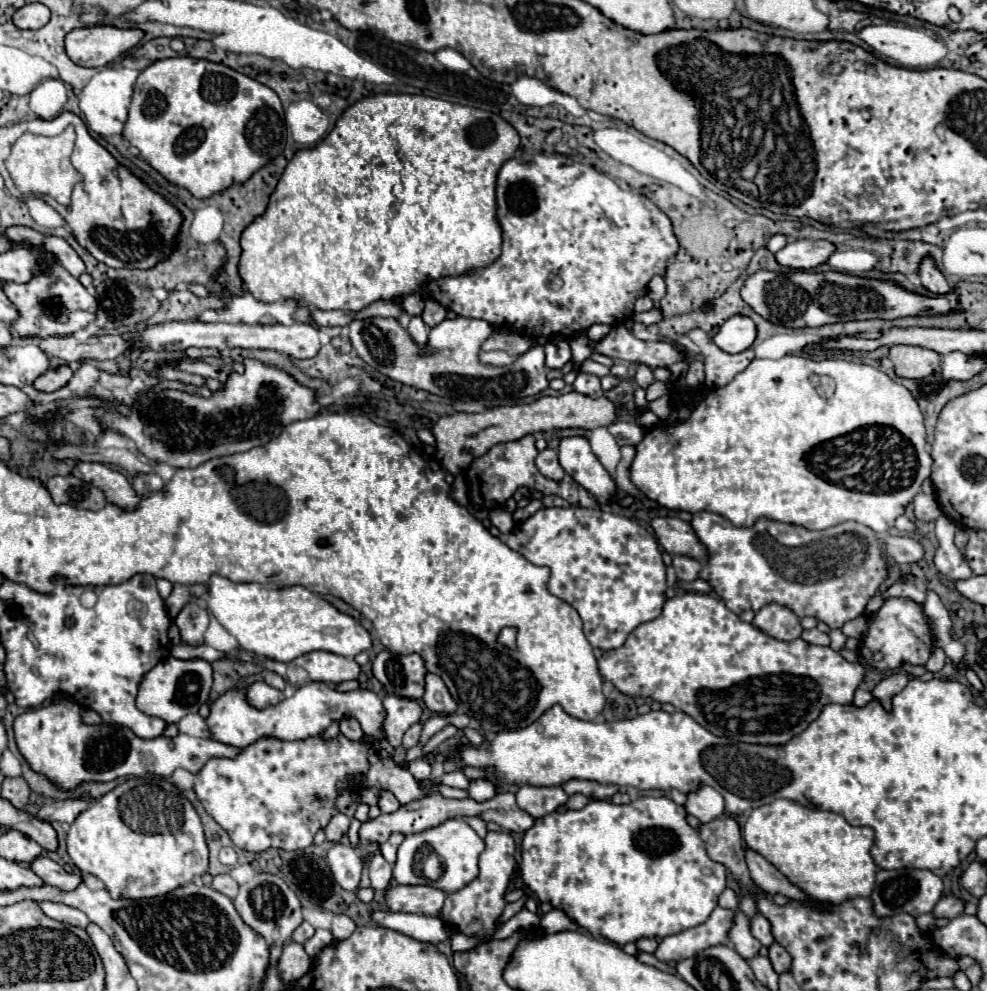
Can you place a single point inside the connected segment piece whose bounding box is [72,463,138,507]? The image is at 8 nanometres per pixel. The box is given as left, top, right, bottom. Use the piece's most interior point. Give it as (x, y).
(117, 486)

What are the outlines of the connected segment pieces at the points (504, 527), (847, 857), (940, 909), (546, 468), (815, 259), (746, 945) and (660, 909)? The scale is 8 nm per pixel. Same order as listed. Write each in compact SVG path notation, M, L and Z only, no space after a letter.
M494 509L494 511L490 511L488 513L488 519L490 519L490 523L492 523L492 527L496 527L500 533L504 533L504 535L508 535L510 531L512 531L512 527L514 527L514 519L512 513L506 511L506 509Z
M776 799L752 811L742 835L750 849L772 863L792 885L818 901L842 903L844 899L870 897L872 893L878 867L870 857L874 843L870 827L854 827L838 813L808 809L790 799Z
M954 895L952 897L942 897L940 903L936 903L936 907L934 907L934 915L936 917L954 919L954 917L958 917L958 915L964 913L964 905L966 905L966 901L958 899Z
M544 449L544 451L538 453L538 457L536 457L536 467L538 467L538 471L540 471L544 477L548 477L548 479L562 481L562 477L564 477L564 469L560 467L558 455L556 455L556 451L552 451L552 449Z
M796 239L786 243L778 253L776 261L782 267L808 271L822 263L826 263L828 255L834 251L834 245L828 241L812 241L812 239Z
M740 911L736 913L736 923L734 923L732 931L730 931L730 941L732 941L734 949L736 949L746 961L754 959L754 957L758 955L760 947L762 947L760 941L754 939L752 933L750 933L750 919L748 919L746 915L742 915Z
M642 797L642 799L632 801L628 805L616 805L616 803L606 801L606 799L604 801L592 799L580 811L548 813L548 815L536 819L536 825L524 833L520 873L522 873L524 885L528 887L528 891L534 897L538 897L540 903L550 903L554 909L564 911L580 929L584 929L592 937L602 937L602 939L606 939L606 941L610 941L610 943L614 943L618 947L624 947L626 943L636 943L642 937L664 939L664 937L676 935L676 933L680 933L684 929L690 929L690 927L696 927L696 925L704 923L710 917L710 913L716 909L720 893L726 889L726 867L720 865L720 863L714 863L712 859L708 859L704 841L700 839L698 831L692 829L688 825L688 821L686 821L686 809L682 805L676 805L668 797Z

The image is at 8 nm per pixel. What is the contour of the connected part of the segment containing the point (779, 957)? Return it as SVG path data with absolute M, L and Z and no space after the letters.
M772 943L772 945L768 947L768 959L772 961L776 973L784 973L784 971L790 969L790 961L792 961L792 959L790 959L788 951L786 951L782 945L778 945L778 943Z

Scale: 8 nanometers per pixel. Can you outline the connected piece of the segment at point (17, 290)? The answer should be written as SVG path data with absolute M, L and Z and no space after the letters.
M52 265L50 275L38 275L32 283L16 285L16 283L2 283L4 293L16 305L20 317L12 323L12 335L16 339L42 339L50 335L72 335L78 329L84 329L88 323L94 321L98 303L86 291L86 287L72 277L62 265Z

